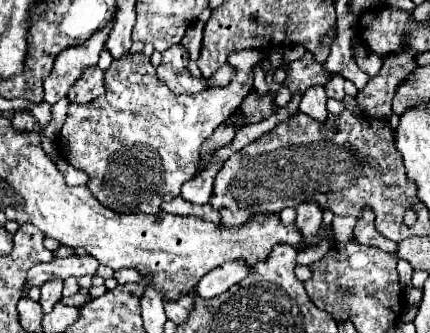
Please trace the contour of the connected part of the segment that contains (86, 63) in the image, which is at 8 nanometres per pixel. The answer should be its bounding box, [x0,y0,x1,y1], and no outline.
[45,16,115,104]

